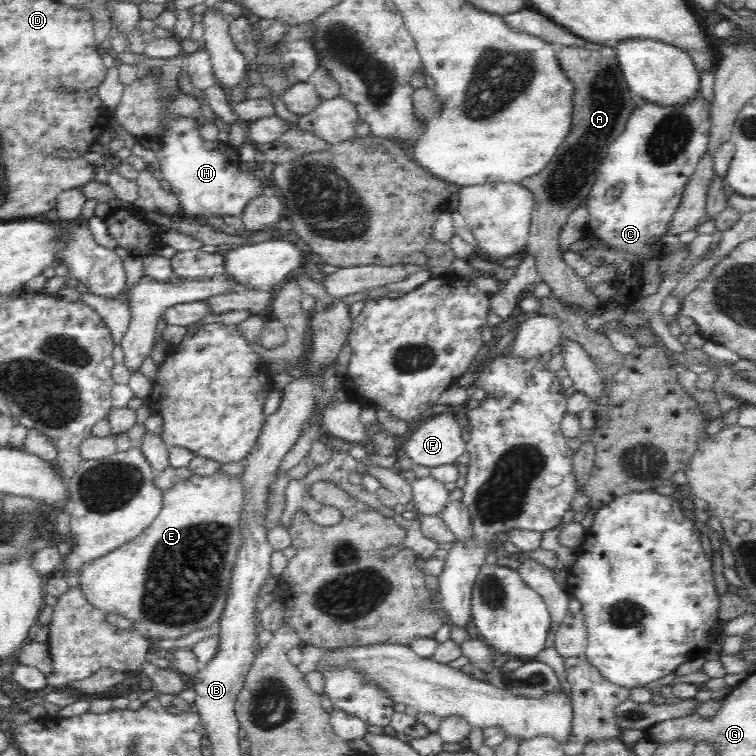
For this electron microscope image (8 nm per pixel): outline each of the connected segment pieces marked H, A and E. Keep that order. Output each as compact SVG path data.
M182 117L167 122L168 136L161 140L164 147L156 152L160 172L169 182L169 191L178 197L184 214L198 216L201 220L224 216L241 218L251 200L262 196L268 182L261 175L240 170L239 150L227 149L219 153L216 144L202 142L198 127L192 118Z
M563 47L556 52L560 68L575 86L570 138L566 138L566 142L558 148L554 160L548 164L546 170L521 182L535 200L524 254L534 257L538 279L550 286L552 296L570 304L580 304L580 308L598 315L603 312L605 304L598 301L596 295L586 289L584 279L566 265L558 245L558 234L570 214L585 202L608 146L624 132L628 119L635 110L615 48L610 50L610 56L590 52L586 48Z
M222 471L208 478L193 475L186 484L178 484L164 492L163 507L150 526L104 556L86 562L78 570L78 589L94 609L105 615L120 615L134 622L137 629L150 640L175 641L189 632L210 627L221 618L228 596L230 574L242 542L242 504L241 477L231 478Z

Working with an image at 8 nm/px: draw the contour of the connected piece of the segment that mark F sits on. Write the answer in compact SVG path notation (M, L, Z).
M446 412L426 419L403 446L402 451L415 464L436 468L457 464L458 457L467 450L467 441L462 439L459 421Z

